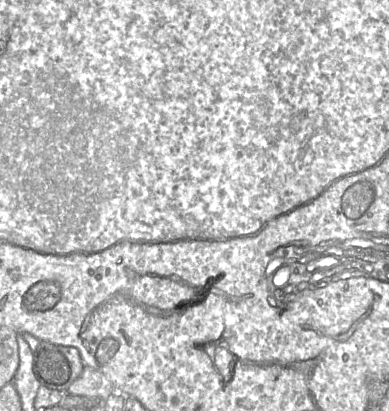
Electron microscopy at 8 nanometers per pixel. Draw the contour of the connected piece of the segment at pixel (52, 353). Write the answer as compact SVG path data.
M41 341L33 351L33 371L41 385L62 392L82 374L84 364L76 347Z

